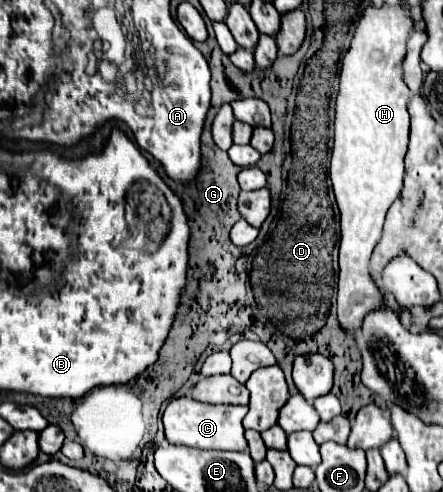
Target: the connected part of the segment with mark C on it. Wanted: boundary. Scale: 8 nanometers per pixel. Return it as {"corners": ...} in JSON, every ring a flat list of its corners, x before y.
{"corners":[[192,397,172,399,164,411,166,439,174,445,186,445,196,449,224,449,224,451,248,451,242,419,248,407,242,405,208,405]]}

